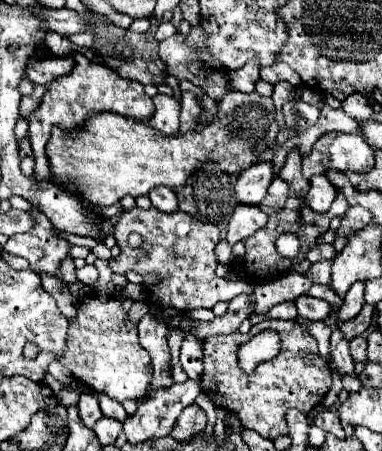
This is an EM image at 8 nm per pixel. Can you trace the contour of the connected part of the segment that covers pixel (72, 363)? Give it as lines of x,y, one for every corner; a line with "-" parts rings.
95,296
83,298
77,304
79,312
73,320
69,320
67,330
67,348
59,358
63,366
67,366
77,380
99,394
107,394
117,402
125,400
143,400
151,392
153,364
149,352
139,344
137,338
137,322
143,314
150,311
144,301
136,301
129,310
129,320
121,304
109,300
107,304
99,302

